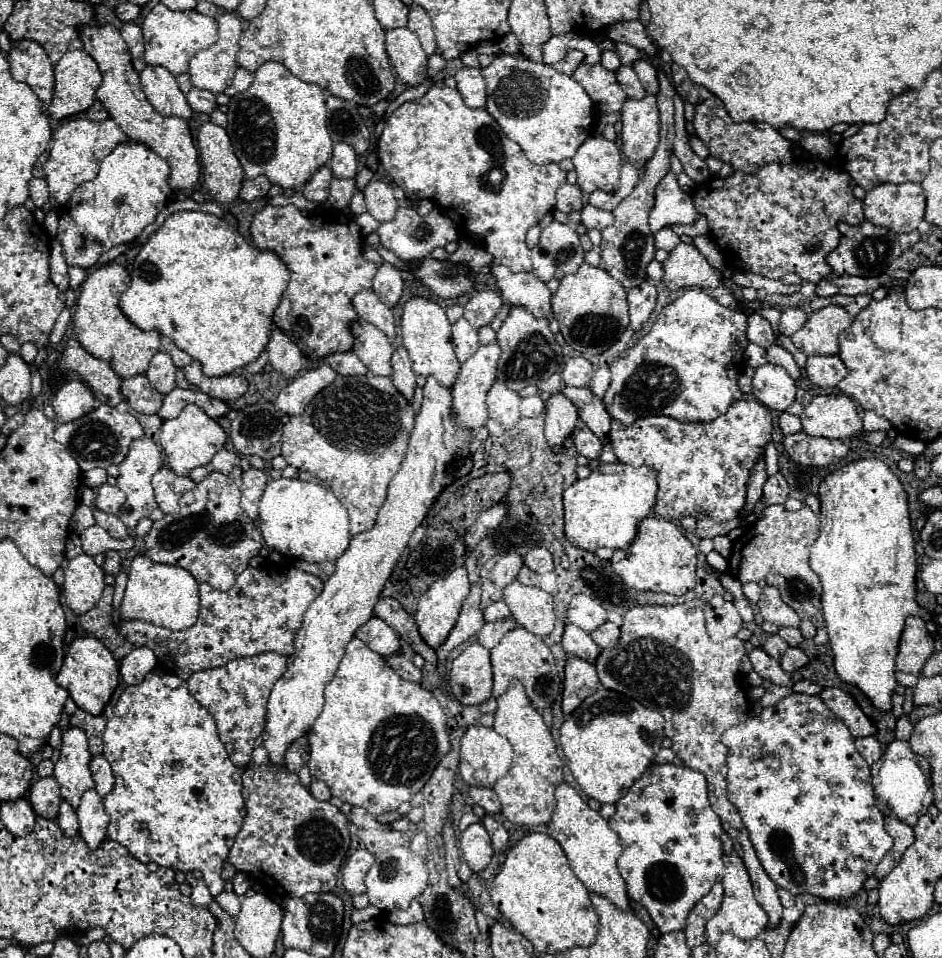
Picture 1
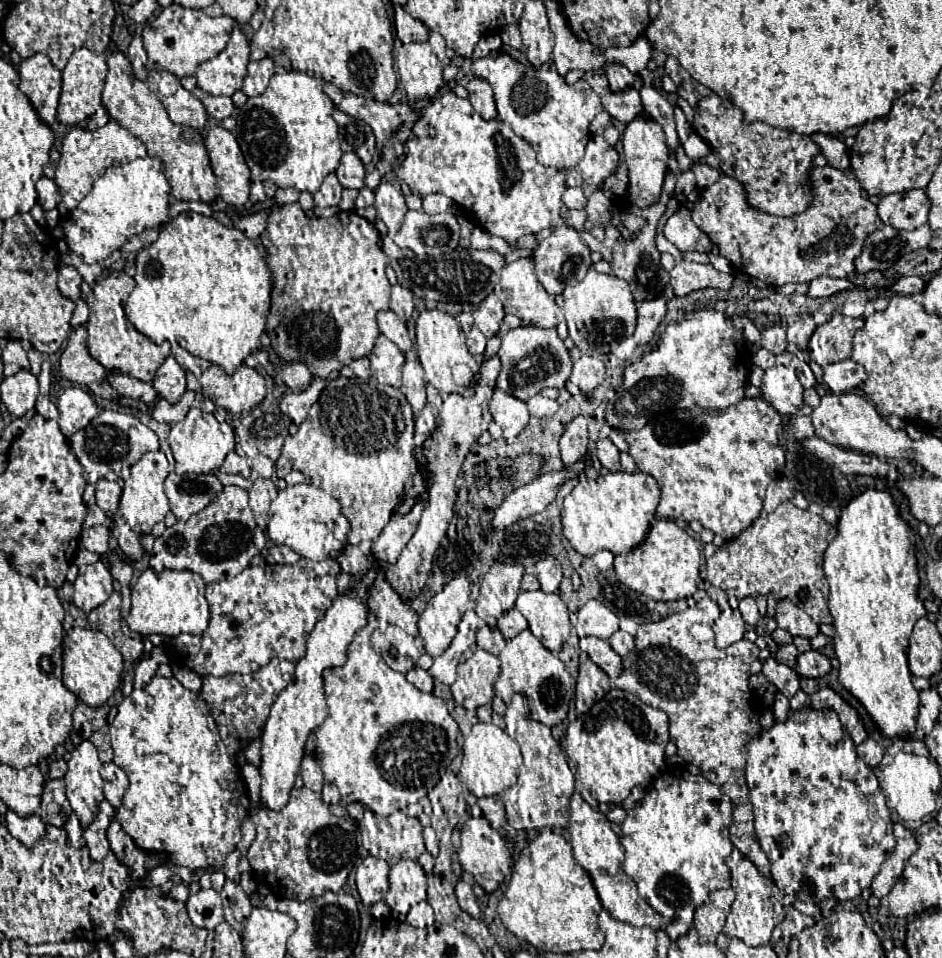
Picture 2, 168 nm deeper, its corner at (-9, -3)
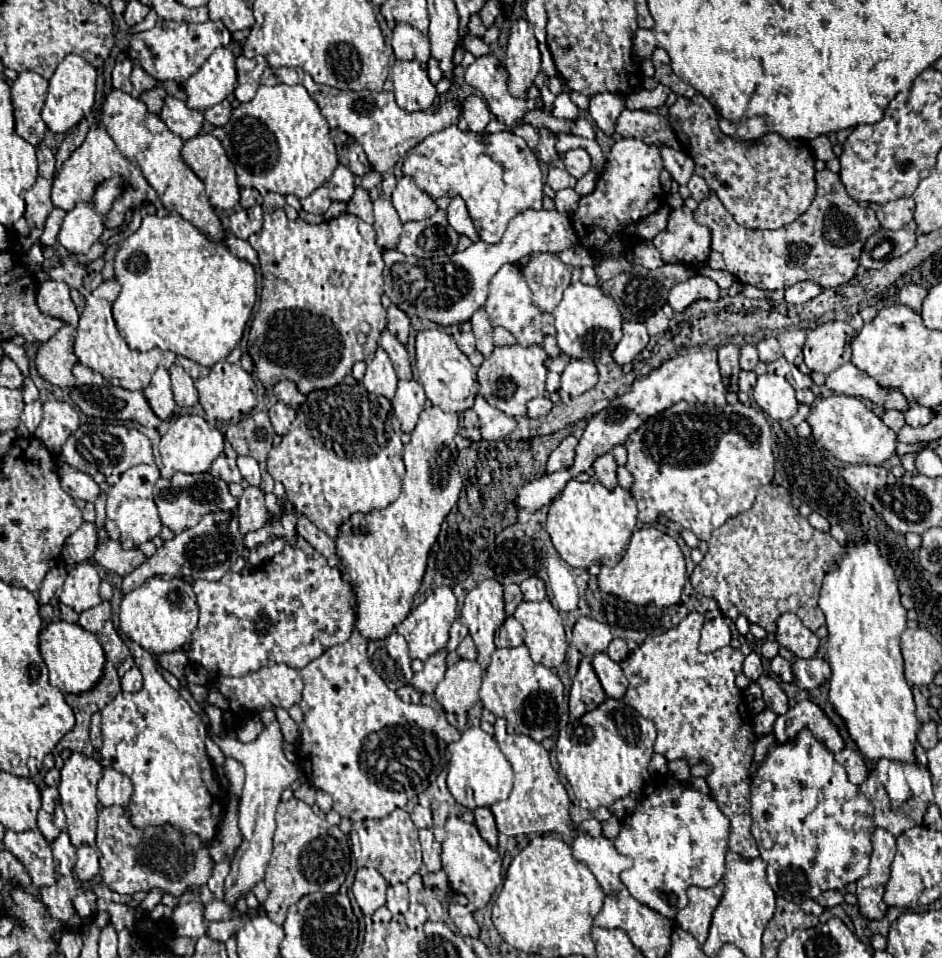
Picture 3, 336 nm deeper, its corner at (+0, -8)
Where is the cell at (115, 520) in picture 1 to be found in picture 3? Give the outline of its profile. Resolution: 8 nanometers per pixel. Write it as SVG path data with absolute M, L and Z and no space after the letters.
M104 539L96 553L94 559L106 569L106 571L114 571L122 577L126 577L128 573L132 573L142 561L144 561L144 553L140 549L122 549L122 545L114 539Z

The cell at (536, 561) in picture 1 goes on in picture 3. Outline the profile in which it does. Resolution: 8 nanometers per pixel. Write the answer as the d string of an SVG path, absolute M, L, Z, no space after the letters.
M530 577L520 587L522 587L526 601L544 601L546 599L546 587L540 577Z

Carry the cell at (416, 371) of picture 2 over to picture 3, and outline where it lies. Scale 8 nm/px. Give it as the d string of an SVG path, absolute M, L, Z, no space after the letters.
M416 379L398 381L398 389L392 399L392 409L404 433L412 433L412 429L416 427L418 415L424 409L424 403L426 403L426 395L422 385Z

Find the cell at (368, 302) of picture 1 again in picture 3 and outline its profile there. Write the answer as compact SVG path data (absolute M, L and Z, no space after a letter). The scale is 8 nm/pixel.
M384 329L380 333L380 339L378 339L378 345L388 353L396 373L400 379L412 379L412 369L410 369L410 355L406 351L406 347L388 331Z

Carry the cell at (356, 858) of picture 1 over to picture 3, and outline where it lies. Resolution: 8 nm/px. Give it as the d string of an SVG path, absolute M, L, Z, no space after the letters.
M362 867L356 873L352 893L364 915L372 915L378 907L386 903L386 879L374 867Z

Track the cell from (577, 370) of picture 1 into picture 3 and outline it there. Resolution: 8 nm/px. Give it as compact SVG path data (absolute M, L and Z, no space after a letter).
M572 359L562 373L562 391L568 395L582 395L598 383L598 369L592 361Z

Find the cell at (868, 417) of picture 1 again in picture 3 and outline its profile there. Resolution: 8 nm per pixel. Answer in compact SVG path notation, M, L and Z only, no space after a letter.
M894 409L884 411L882 421L884 421L892 431L898 431L898 429L904 427L904 413L902 413L902 411L894 411Z

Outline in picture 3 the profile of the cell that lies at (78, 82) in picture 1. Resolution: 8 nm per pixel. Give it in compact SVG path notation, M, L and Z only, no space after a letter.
M66 55L54 75L50 77L50 87L46 95L46 103L42 109L42 119L54 133L66 133L74 125L80 123L80 119L88 117L94 105L94 93L96 93L96 69L86 63L80 55Z

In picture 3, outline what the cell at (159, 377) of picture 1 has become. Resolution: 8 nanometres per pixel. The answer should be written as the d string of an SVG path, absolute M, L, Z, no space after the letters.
M158 367L150 385L144 389L144 395L152 407L152 411L160 417L160 419L168 419L170 413L174 411L176 403L174 403L174 395L172 395L172 383L170 383L170 375L166 367Z

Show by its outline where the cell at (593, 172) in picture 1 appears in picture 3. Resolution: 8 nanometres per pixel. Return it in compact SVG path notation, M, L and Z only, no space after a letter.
M584 149L568 151L562 161L564 161L566 171L576 179L580 179L582 175L586 175L590 171L590 155Z

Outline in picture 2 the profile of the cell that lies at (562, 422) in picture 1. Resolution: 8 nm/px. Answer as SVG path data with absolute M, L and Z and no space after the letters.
M577 416L559 440L563 464L573 464L583 458L587 452L587 442L587 420L583 416Z

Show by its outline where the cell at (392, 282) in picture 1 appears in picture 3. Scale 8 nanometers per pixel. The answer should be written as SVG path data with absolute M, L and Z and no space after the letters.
M390 305L390 307L388 307L388 329L390 329L390 333L392 333L400 343L406 345L408 335L410 335L410 319L408 319L408 315L406 315L400 307L396 307L396 305Z

